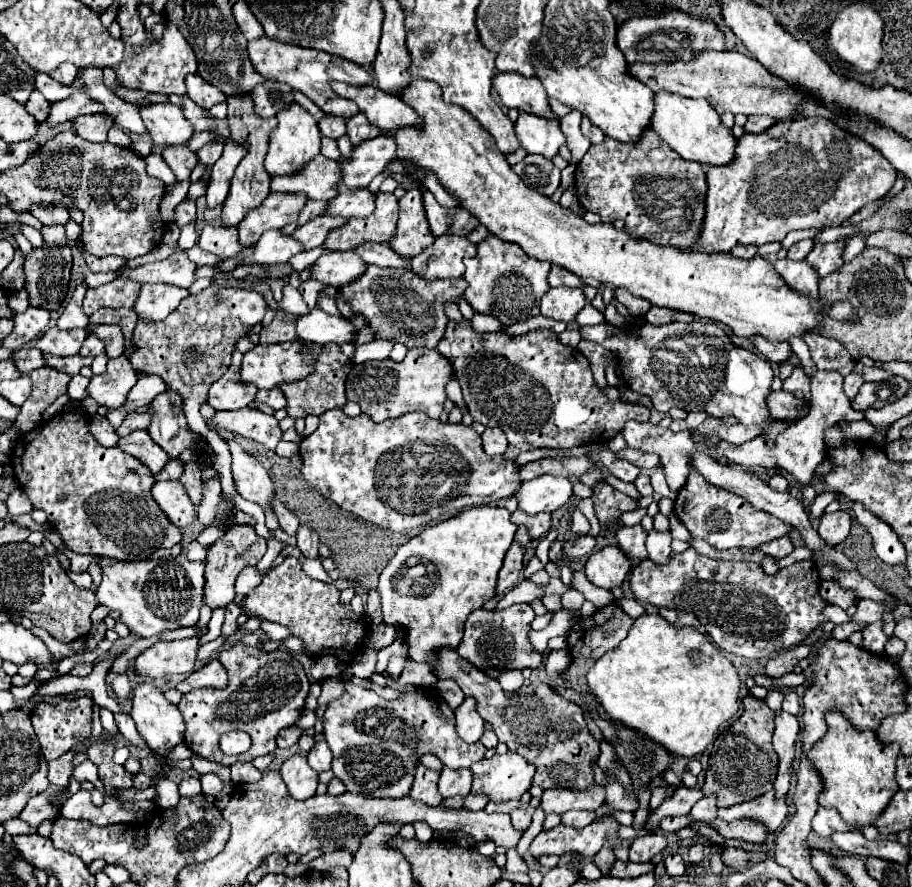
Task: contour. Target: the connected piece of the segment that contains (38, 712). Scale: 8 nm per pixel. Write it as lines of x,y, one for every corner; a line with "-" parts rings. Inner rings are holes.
80,696
80,698
60,698
56,704
40,704
32,710
32,726
36,732
36,738
40,742
44,758
56,760
64,752
68,752
80,738
90,736
90,722
92,722
92,698

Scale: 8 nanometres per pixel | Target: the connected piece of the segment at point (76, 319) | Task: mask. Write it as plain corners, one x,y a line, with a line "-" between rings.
80,284
74,294
72,294
72,300
64,306
60,318
58,318
58,328
60,330
72,330
72,328
86,328
90,322
88,322
88,316
84,314
82,310
82,298
86,294
86,286

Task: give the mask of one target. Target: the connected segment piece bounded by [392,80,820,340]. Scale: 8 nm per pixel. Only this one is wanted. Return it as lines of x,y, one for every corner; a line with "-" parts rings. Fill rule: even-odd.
412,80
408,88
398,94
406,104
410,104
416,114
422,118
420,130
408,126
404,130
396,130
392,134
396,142
396,156
412,160
418,166
432,170
438,180
460,200
460,206
470,210
480,224
484,224
494,236
518,244
528,256
536,260
546,260
550,264
558,264
580,280
596,278
598,282
614,288
626,288
638,298
652,302
654,306
672,308
692,312
700,318
716,320
732,328
736,336
750,338
754,334
762,334
766,338
788,340
790,336
800,336
804,330
818,330
818,310
820,300
810,302
806,296
790,290
784,280
774,272
774,268
760,256
750,260
734,258
732,254
704,254
704,252
682,252
678,248
656,246
648,240
638,240
626,230
616,230
612,224
588,224
582,216
574,214
560,204
554,204
550,198
530,192
520,176
510,168
506,156
496,148
494,138
480,126
476,120
460,106
446,104
440,98
440,86
428,80

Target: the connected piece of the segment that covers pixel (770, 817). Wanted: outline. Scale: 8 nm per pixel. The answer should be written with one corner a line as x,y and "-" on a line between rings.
774,792
762,794
756,800
750,802
742,802
738,806
730,806
730,808
720,808
718,810
718,818
732,822
732,820
754,820
760,822
768,832
776,832
782,824
782,820
786,818
788,808
784,798
782,800
774,800

